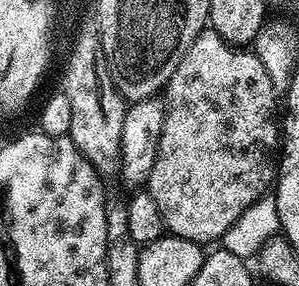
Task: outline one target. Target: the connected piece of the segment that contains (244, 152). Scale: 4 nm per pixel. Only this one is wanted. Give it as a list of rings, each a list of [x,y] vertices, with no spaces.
[[[207,26],[196,38],[196,42],[192,42],[192,46],[188,46],[184,58],[180,58],[180,66],[176,66],[172,78],[166,83],[164,107],[166,117],[160,134],[156,162],[152,162],[148,191],[152,198],[156,198],[156,206],[160,206],[160,214],[164,218],[167,229],[173,235],[182,236],[185,240],[206,246],[209,245],[209,240],[214,240],[217,236],[224,235],[230,227],[235,227],[239,223],[241,215],[244,214],[244,210],[248,210],[248,206],[252,206],[252,202],[267,195],[275,183],[280,163],[280,96],[274,91],[272,78],[268,78],[268,70],[264,70],[264,62],[260,62],[260,58],[255,56],[253,51],[243,50],[241,47],[224,42],[224,38],[220,38],[220,34],[216,34],[214,28]]]

